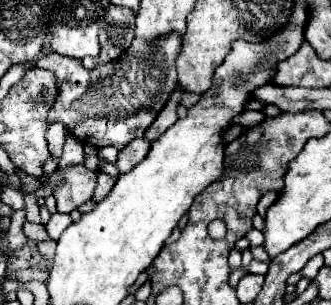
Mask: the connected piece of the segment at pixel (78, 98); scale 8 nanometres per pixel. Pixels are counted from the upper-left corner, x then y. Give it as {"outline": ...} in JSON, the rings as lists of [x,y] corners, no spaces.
{"outline":[[[169,33],[163,41],[155,41],[155,45],[147,45],[147,41],[139,41],[139,37],[135,37],[123,57],[97,65],[95,69],[85,69],[79,59],[57,53],[39,57],[35,65],[51,69],[57,79],[59,93],[51,107],[53,119],[61,121],[81,143],[95,147],[113,145],[121,151],[129,141],[143,137],[145,129],[155,121],[163,107],[157,95],[165,95],[167,103],[171,93],[179,89],[177,57],[181,53],[181,45],[183,41],[179,33]]]}

